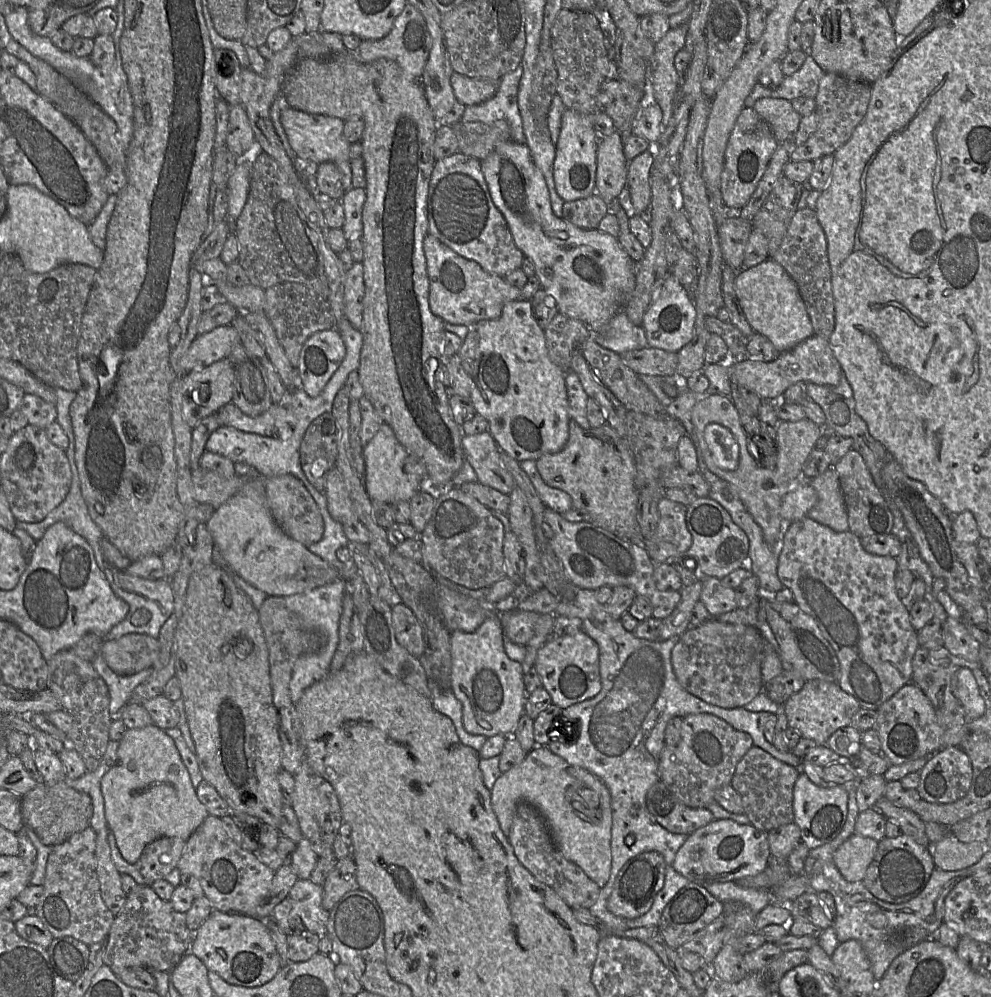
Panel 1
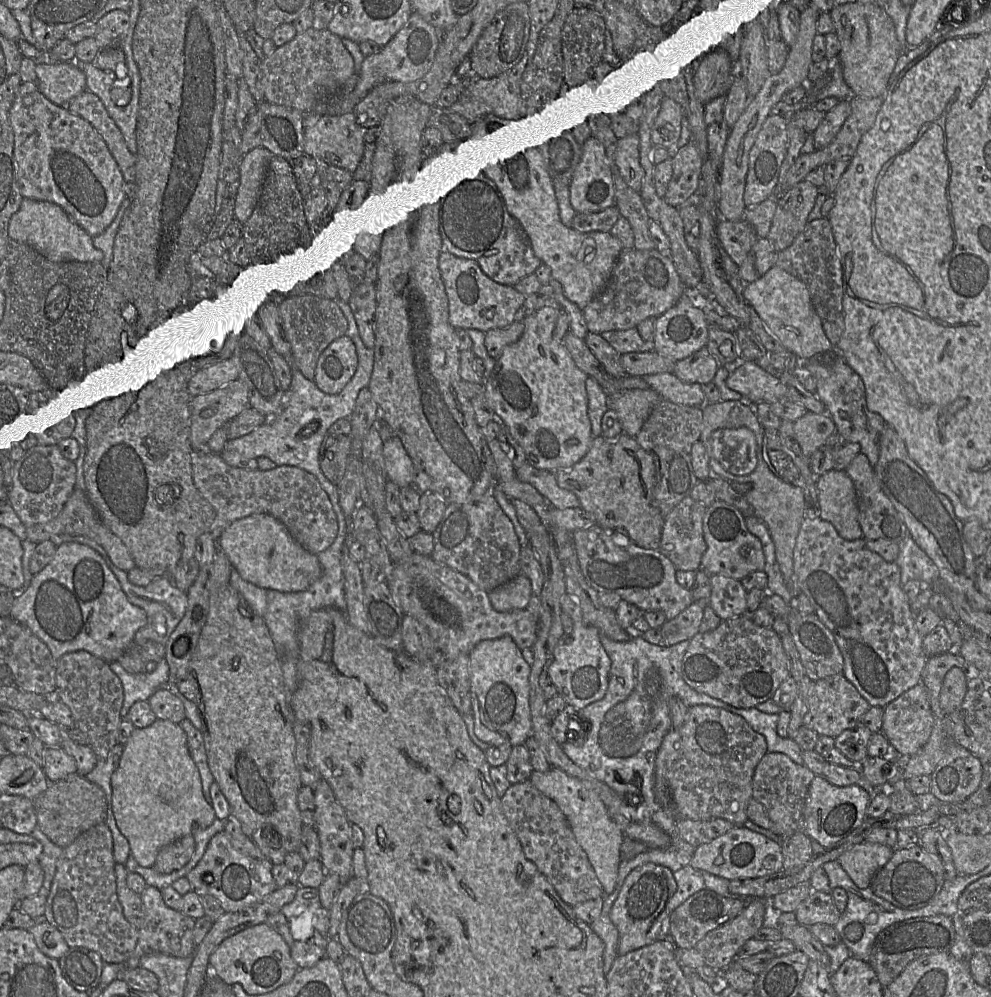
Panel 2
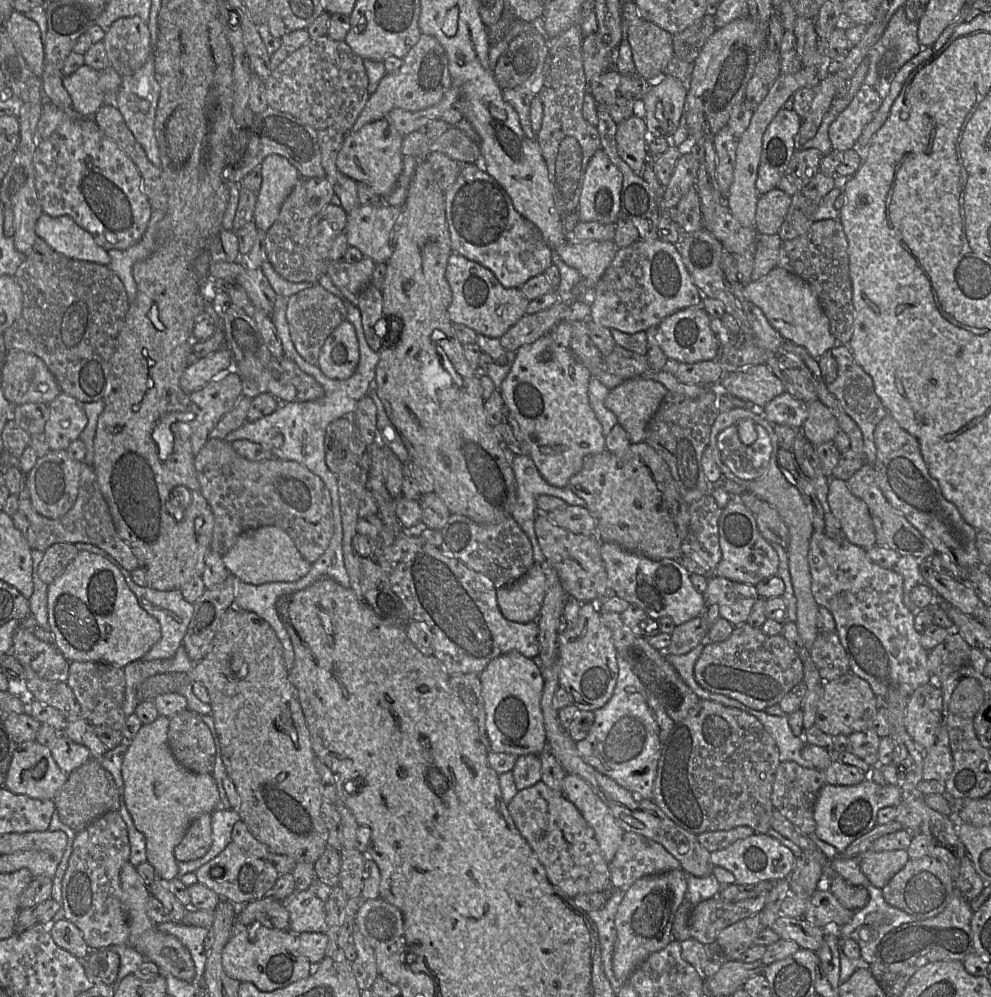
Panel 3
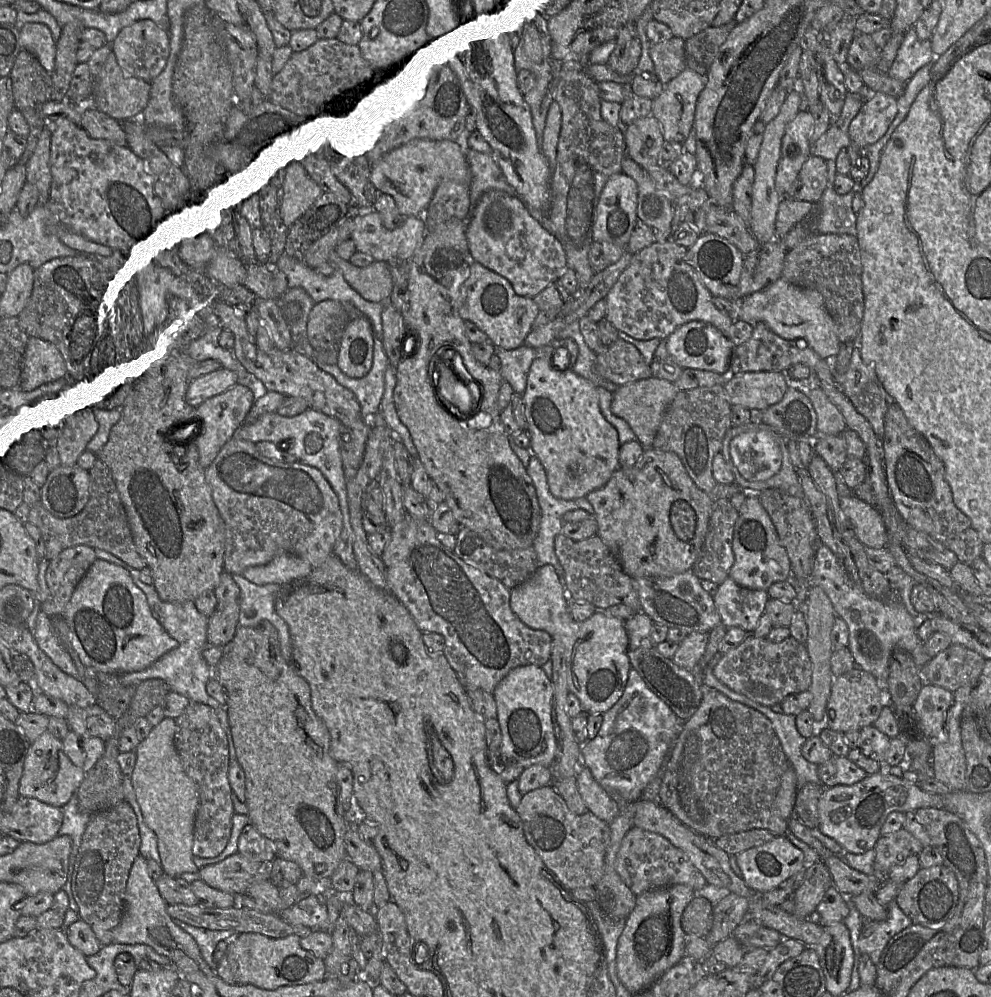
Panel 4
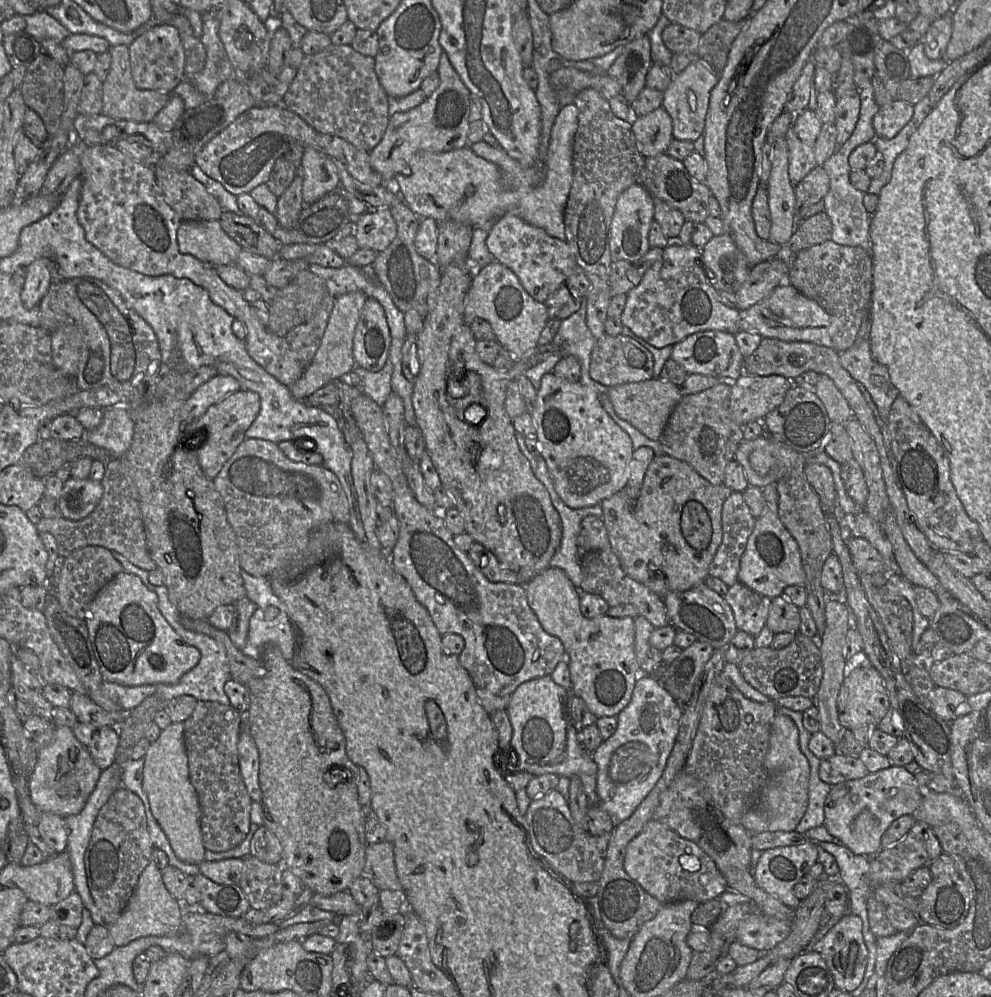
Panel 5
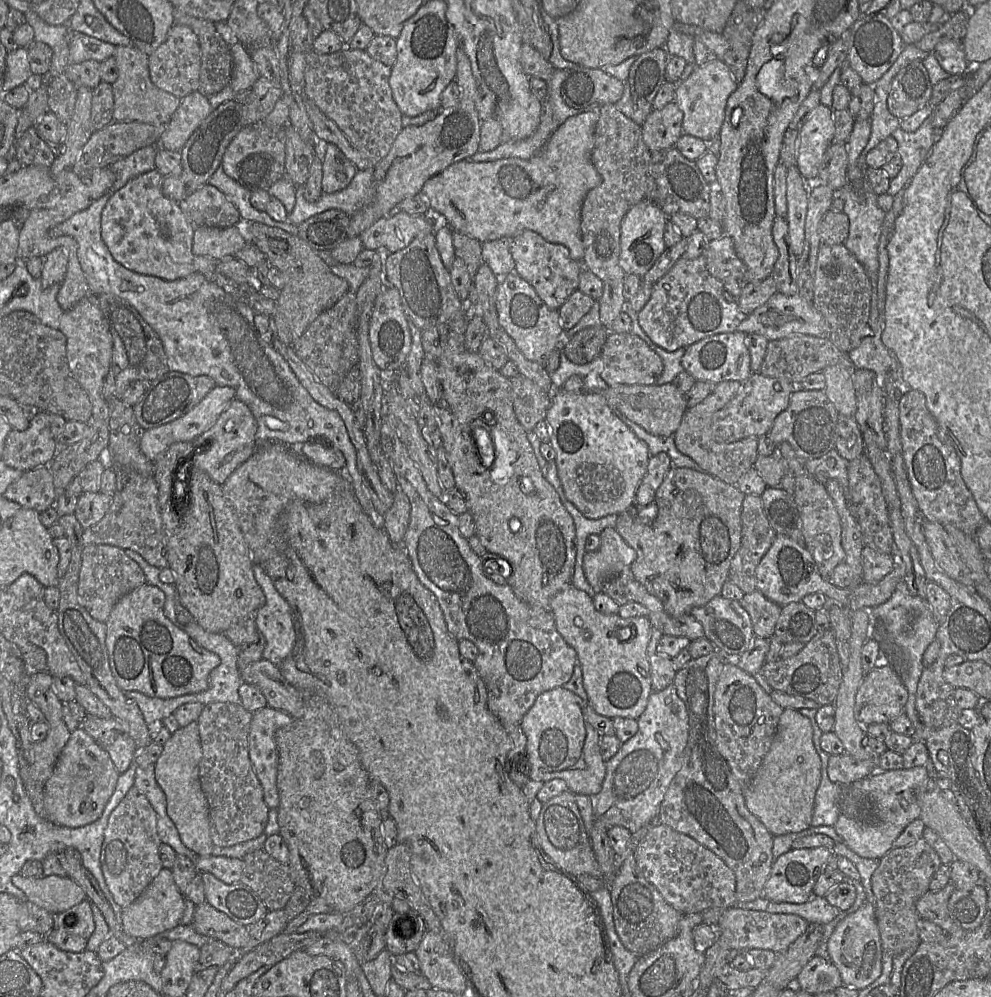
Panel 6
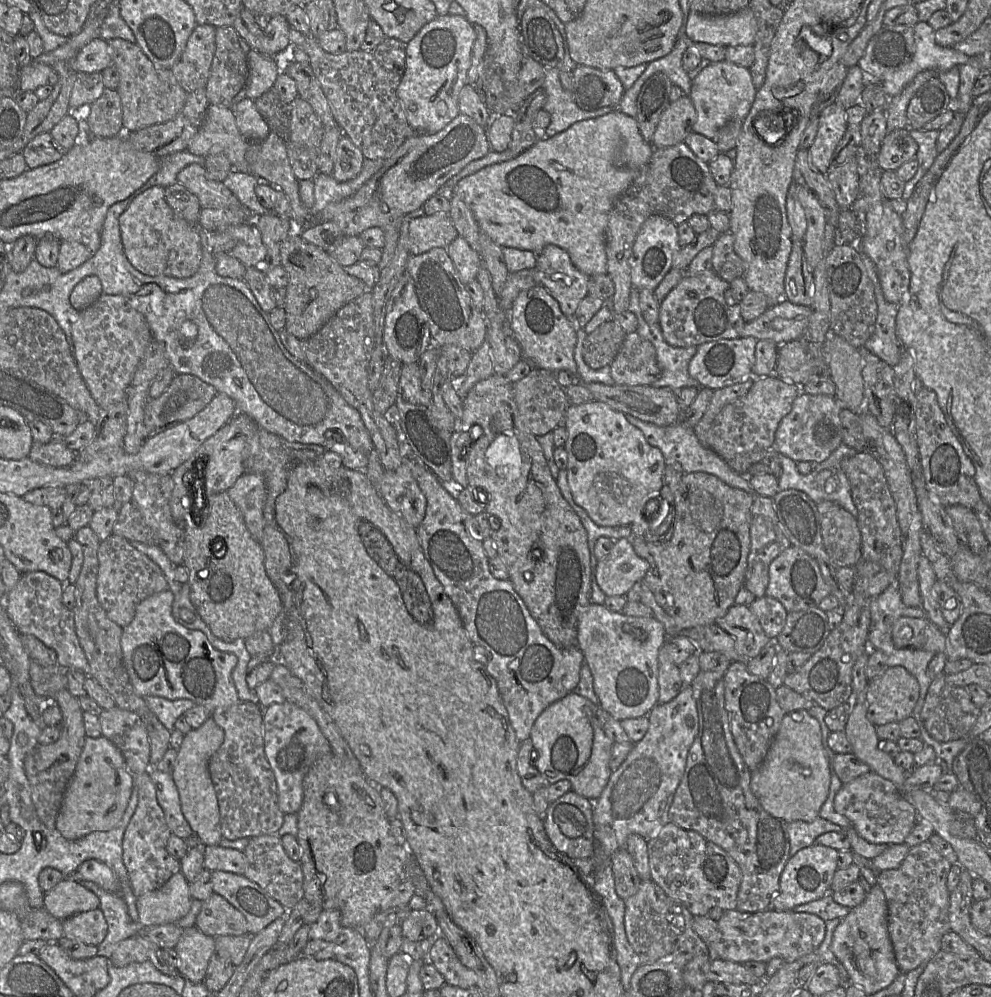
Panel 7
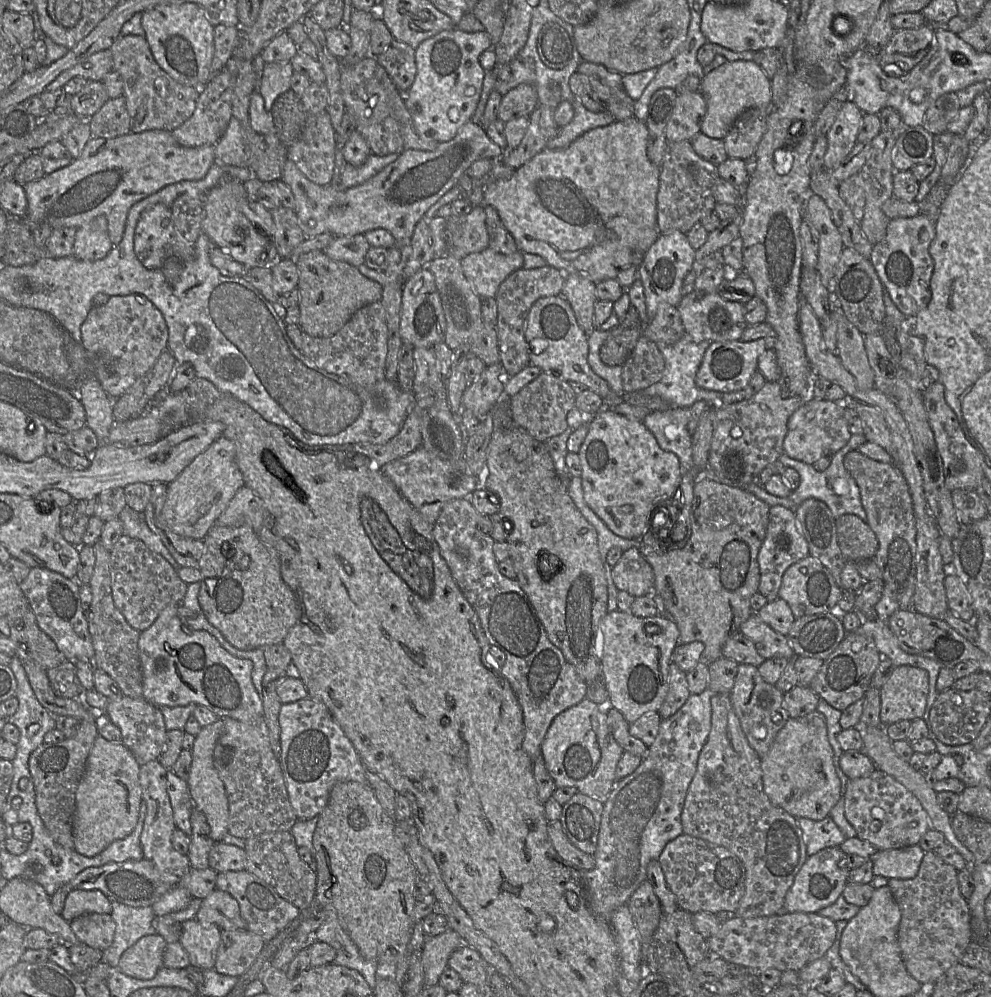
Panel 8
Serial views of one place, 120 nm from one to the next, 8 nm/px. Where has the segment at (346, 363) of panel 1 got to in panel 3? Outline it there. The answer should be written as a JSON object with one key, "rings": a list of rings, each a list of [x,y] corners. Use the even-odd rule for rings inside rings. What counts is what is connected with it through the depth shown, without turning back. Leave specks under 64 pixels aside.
{"rings":[[[327,272],[320,277],[318,284],[340,298],[347,308],[347,321],[353,324],[359,344],[360,358],[355,373],[348,379],[334,380],[326,377],[317,365],[310,364],[305,361],[296,351],[290,336],[289,325],[286,319],[288,297],[281,295],[277,296],[271,316],[283,346],[284,356],[292,360],[301,370],[319,382],[324,389],[324,396],[315,401],[281,402],[280,406],[275,412],[261,417],[255,421],[247,421],[240,428],[230,432],[226,436],[225,440],[228,442],[241,439],[249,440],[251,442],[258,443],[265,449],[271,451],[278,459],[295,461],[305,466],[307,469],[321,478],[326,488],[330,488],[335,518],[341,519],[338,479],[336,474],[334,474],[328,468],[325,462],[324,440],[326,428],[331,422],[338,418],[351,416],[357,407],[358,401],[364,396],[370,394],[371,390],[374,388],[379,355],[367,344],[362,328],[361,313],[357,306],[349,301],[345,295],[333,284],[333,280]]]}

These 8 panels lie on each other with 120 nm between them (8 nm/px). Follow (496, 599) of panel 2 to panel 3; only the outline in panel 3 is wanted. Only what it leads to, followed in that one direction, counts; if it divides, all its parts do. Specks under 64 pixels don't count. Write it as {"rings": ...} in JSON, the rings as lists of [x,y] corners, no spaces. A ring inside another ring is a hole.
{"rings":[[[536,563],[513,584],[497,589],[501,613],[510,621],[528,623],[539,617],[546,591],[546,576]]]}

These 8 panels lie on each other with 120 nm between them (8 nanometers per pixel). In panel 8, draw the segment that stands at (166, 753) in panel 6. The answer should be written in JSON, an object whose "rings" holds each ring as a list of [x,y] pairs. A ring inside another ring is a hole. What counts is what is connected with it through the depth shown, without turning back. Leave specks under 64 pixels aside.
{"rings":[[[222,719],[202,727],[195,736],[191,749],[192,763],[187,784],[189,786],[193,807],[202,811],[210,827],[210,837],[214,842],[221,842],[228,833],[229,805],[224,783],[214,766],[213,753],[217,740],[223,731]]]}

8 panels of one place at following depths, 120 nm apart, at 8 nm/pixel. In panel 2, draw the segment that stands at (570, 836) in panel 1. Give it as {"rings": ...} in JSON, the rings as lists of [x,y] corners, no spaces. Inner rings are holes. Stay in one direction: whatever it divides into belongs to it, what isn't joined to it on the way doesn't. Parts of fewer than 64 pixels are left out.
{"rings":[[[551,767],[544,772],[533,770],[529,780],[539,791],[551,798],[559,806],[566,816],[577,842],[586,852],[603,887],[603,897],[611,894],[618,879],[621,846],[625,836],[617,823],[609,816],[607,808],[598,794],[588,783],[567,774],[557,767]]]}

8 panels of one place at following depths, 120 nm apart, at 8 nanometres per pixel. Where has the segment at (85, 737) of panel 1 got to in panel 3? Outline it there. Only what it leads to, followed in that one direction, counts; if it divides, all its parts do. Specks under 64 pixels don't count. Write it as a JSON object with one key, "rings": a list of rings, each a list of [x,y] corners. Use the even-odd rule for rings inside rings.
{"rings":[[[71,661],[65,681],[80,705],[80,717],[93,726],[108,726],[120,730],[126,721],[123,709],[126,679],[123,668],[103,662]]]}

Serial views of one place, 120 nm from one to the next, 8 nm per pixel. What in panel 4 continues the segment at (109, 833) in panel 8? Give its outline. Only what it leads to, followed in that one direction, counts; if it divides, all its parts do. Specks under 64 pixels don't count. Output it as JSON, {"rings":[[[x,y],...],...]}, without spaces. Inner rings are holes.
{"rings":[[[46,731],[33,741],[28,750],[19,784],[21,796],[35,798],[46,804],[63,807],[70,801],[86,772],[75,766],[63,750],[63,741]]]}

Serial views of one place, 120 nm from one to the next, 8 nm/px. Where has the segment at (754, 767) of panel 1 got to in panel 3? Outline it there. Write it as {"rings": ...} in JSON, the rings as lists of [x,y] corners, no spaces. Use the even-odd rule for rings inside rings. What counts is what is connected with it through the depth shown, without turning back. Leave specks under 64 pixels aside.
{"rings":[[[780,762],[773,782],[771,802],[775,810],[779,811],[802,833],[809,835],[815,831],[814,806],[820,789],[826,784],[824,772],[815,768],[801,767],[796,762]]]}

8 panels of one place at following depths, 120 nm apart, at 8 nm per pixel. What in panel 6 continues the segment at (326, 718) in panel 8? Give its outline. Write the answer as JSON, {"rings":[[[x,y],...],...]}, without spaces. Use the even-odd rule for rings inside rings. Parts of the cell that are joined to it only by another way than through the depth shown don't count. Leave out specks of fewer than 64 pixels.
{"rings":[[[269,706],[253,712],[248,739],[249,758],[263,788],[264,801],[270,809],[277,809],[279,805],[275,733],[293,720],[289,714]]]}

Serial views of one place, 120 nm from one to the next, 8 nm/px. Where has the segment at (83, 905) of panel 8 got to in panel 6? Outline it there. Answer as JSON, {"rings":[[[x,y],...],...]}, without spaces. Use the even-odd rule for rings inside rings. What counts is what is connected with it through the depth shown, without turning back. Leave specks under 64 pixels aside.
{"rings":[[[20,873],[12,877],[12,883],[25,893],[27,901],[53,915],[71,909],[87,898],[84,890],[70,877],[43,875],[33,878]]]}

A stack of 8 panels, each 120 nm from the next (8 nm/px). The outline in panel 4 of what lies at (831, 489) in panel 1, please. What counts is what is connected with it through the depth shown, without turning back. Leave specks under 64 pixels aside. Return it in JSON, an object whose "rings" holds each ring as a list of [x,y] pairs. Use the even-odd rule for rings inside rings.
{"rings":[[[857,496],[839,498],[843,517],[850,522],[855,537],[864,545],[872,548],[887,547],[888,537],[879,511]]]}

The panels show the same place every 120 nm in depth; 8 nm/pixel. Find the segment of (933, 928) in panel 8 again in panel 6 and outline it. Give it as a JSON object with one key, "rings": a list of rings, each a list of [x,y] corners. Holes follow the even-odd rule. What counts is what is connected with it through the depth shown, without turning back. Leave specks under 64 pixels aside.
{"rings":[[[924,839],[902,848],[893,848],[879,859],[871,878],[871,887],[881,943],[888,955],[900,955],[908,949],[916,951],[922,942],[918,932],[918,921],[922,918],[916,903],[930,891],[931,879],[941,865],[938,854]]]}

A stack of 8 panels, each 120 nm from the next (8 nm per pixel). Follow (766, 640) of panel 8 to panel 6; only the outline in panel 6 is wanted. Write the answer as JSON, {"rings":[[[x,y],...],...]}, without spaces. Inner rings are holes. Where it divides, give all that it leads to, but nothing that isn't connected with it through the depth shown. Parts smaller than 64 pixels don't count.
{"rings":[[[715,596],[690,612],[704,629],[705,638],[727,656],[739,656],[756,637],[748,612],[739,601]]]}

